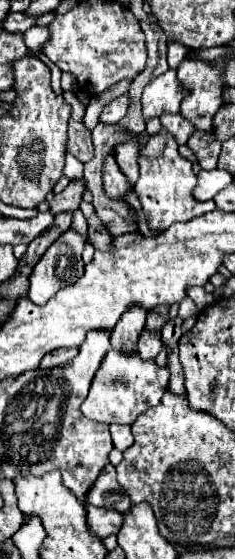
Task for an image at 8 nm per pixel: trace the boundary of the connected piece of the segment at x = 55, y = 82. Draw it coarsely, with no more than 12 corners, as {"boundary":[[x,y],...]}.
{"boundary":[[43,53],[37,55],[51,71],[51,87],[63,95],[61,70]]}

